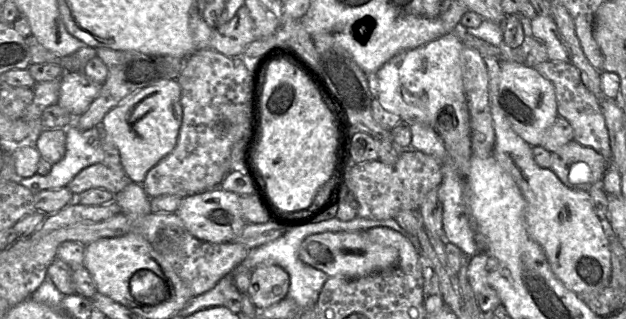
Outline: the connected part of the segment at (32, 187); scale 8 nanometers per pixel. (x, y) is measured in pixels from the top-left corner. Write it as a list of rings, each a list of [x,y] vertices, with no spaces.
[[[71,125],[66,128],[66,152],[44,176],[35,174],[18,181],[33,193],[67,187],[69,182],[83,169],[103,162],[100,146],[100,127],[81,130]]]

